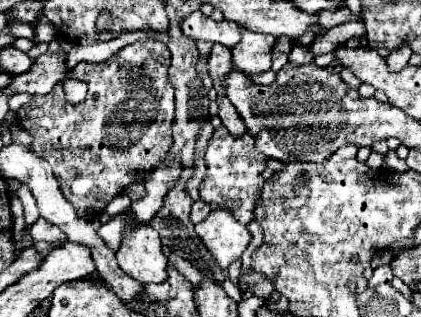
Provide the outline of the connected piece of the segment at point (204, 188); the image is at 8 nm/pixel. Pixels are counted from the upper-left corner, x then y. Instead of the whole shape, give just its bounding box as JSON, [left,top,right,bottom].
[199,126,267,224]

